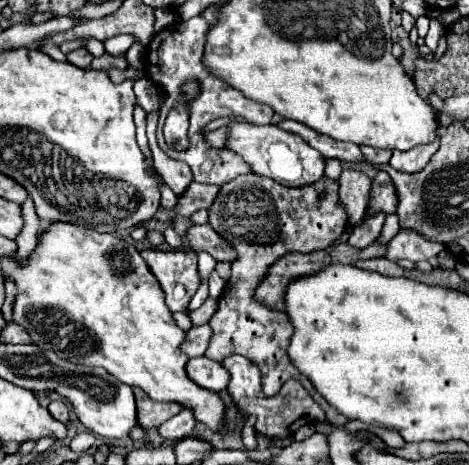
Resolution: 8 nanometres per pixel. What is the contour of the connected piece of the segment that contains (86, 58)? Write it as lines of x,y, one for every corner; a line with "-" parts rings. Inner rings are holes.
78,48
78,50
68,52
66,54
66,60
72,62
74,66
78,66
78,68
88,68
90,62
92,62
92,54
86,48

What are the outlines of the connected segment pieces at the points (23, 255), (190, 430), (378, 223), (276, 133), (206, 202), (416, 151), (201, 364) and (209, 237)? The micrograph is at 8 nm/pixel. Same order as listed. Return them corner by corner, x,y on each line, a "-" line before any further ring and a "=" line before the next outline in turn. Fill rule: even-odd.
30,198
24,202
22,214
24,214
26,226
24,226
24,230
20,232
20,236
16,238
18,252
16,252
16,258
14,258
14,260
16,260
20,266
26,266
28,260
30,260
30,256
32,256
32,252
34,252
34,248
36,248
36,234
38,234
36,230
38,230
38,226
40,226
40,220
36,218
36,212
32,210
32,200
30,200
=
182,410
180,414
172,416
170,420
166,420
160,428
158,428
158,434
166,440
182,440
182,438
188,438
188,436
194,436
194,438
200,438
196,434
196,428
194,428
194,418
192,418
192,412
190,410
=
376,214
376,218
368,218
368,222
364,222
360,226
354,226
348,244
354,246
354,248
370,246
380,236
382,224
384,224
384,214
=
230,122
230,138
226,144
230,150
240,154
256,174
268,176
276,180
282,186
298,188
298,186
310,186
324,178
324,168
326,168
326,158
308,146
298,134
284,132
278,126
254,126
254,124
240,124
240,122
=
194,182
192,186
188,186
188,194
184,194
184,198
178,198
176,204
176,214
190,218
194,212
198,210
208,210
214,202
214,198
218,196
220,186
212,186
212,184
198,184
=
440,140
428,144
428,146
416,146
412,150
406,150
406,152
400,152
400,150
394,150
392,152
392,158
390,158
390,166
398,172
408,172
408,174
416,174
420,170
424,170
426,162
430,160
430,156
438,150
440,146
=
206,356
190,358
188,364
186,364
186,372
202,388
208,388
208,390
214,390
214,392
228,388
228,380
230,380
228,370
222,364
212,362
=
210,224
192,226
188,230
188,246
194,252
208,252
216,262
236,260
236,250
232,248
232,244
226,238
222,238
216,230
212,230

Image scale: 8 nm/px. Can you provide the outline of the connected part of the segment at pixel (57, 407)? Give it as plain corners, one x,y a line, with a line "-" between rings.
56,400
56,402
50,402
48,404
48,412
58,420
58,422
68,422
68,414
70,414
70,410
68,410
68,406
62,402
62,400

